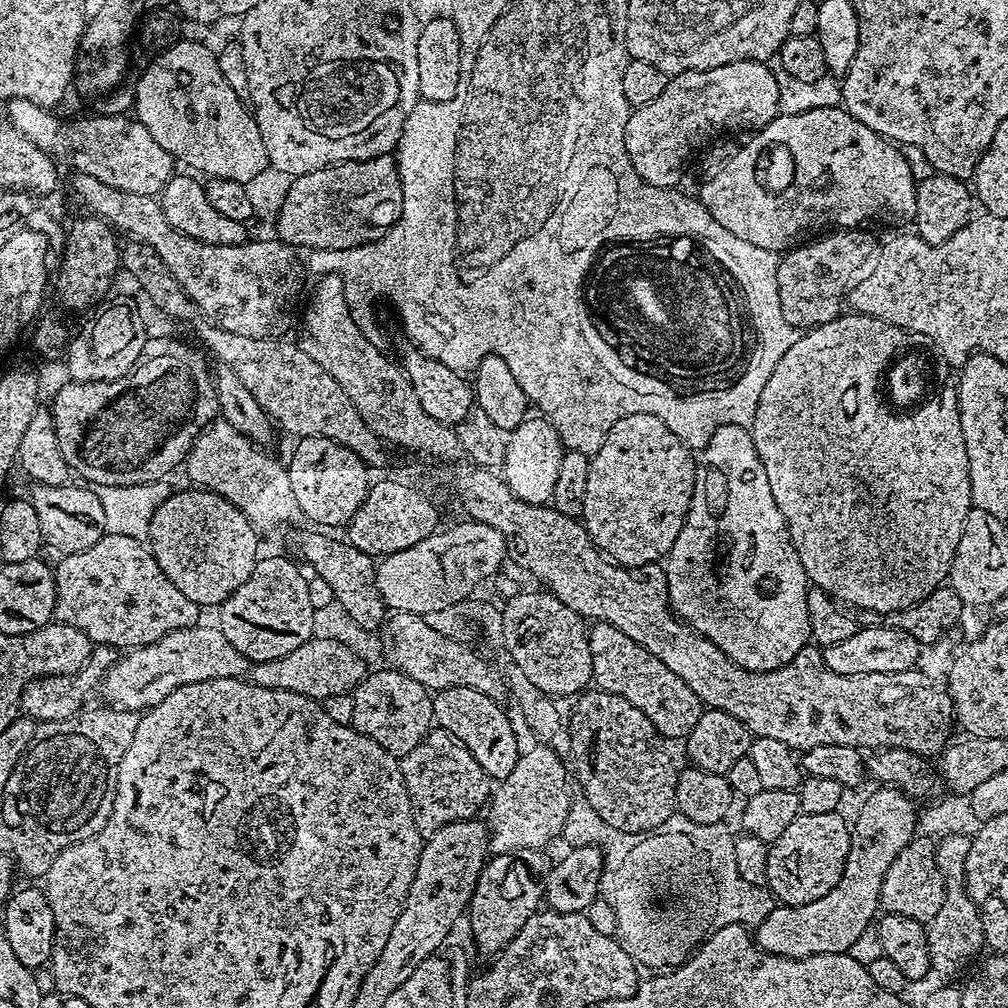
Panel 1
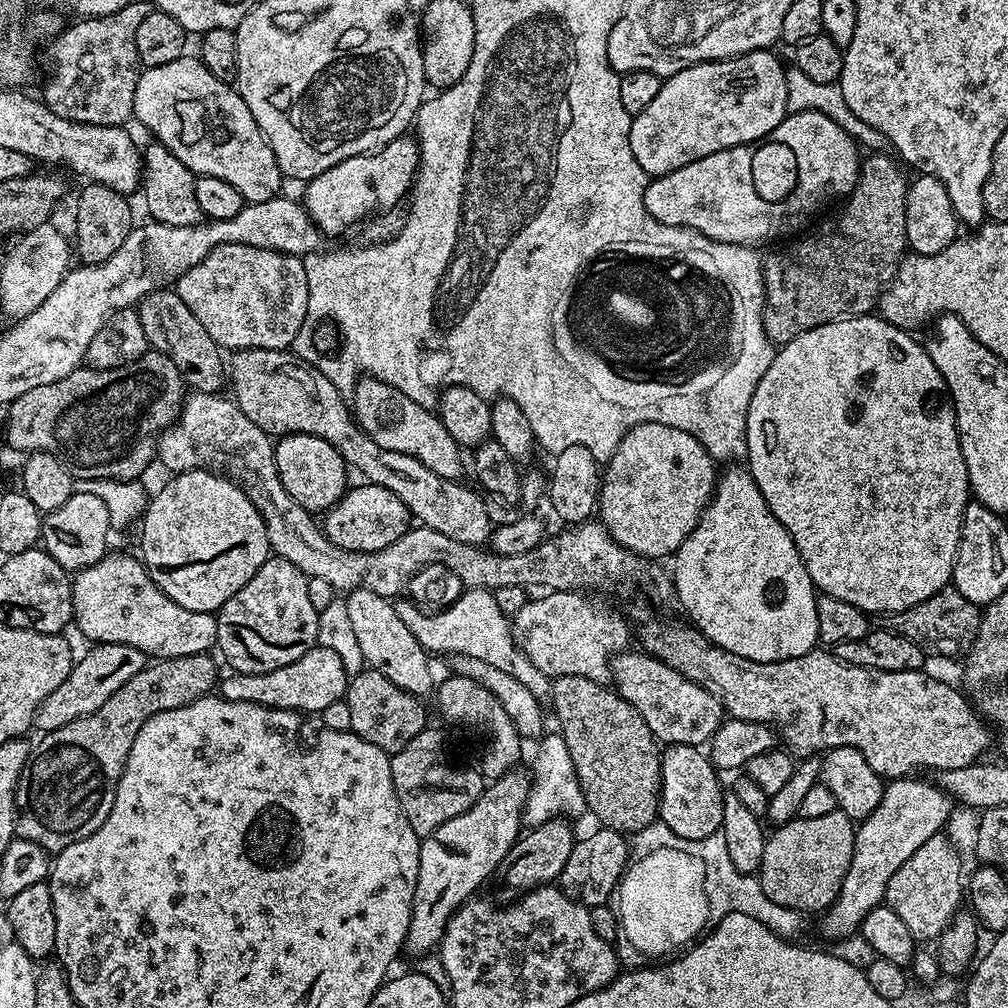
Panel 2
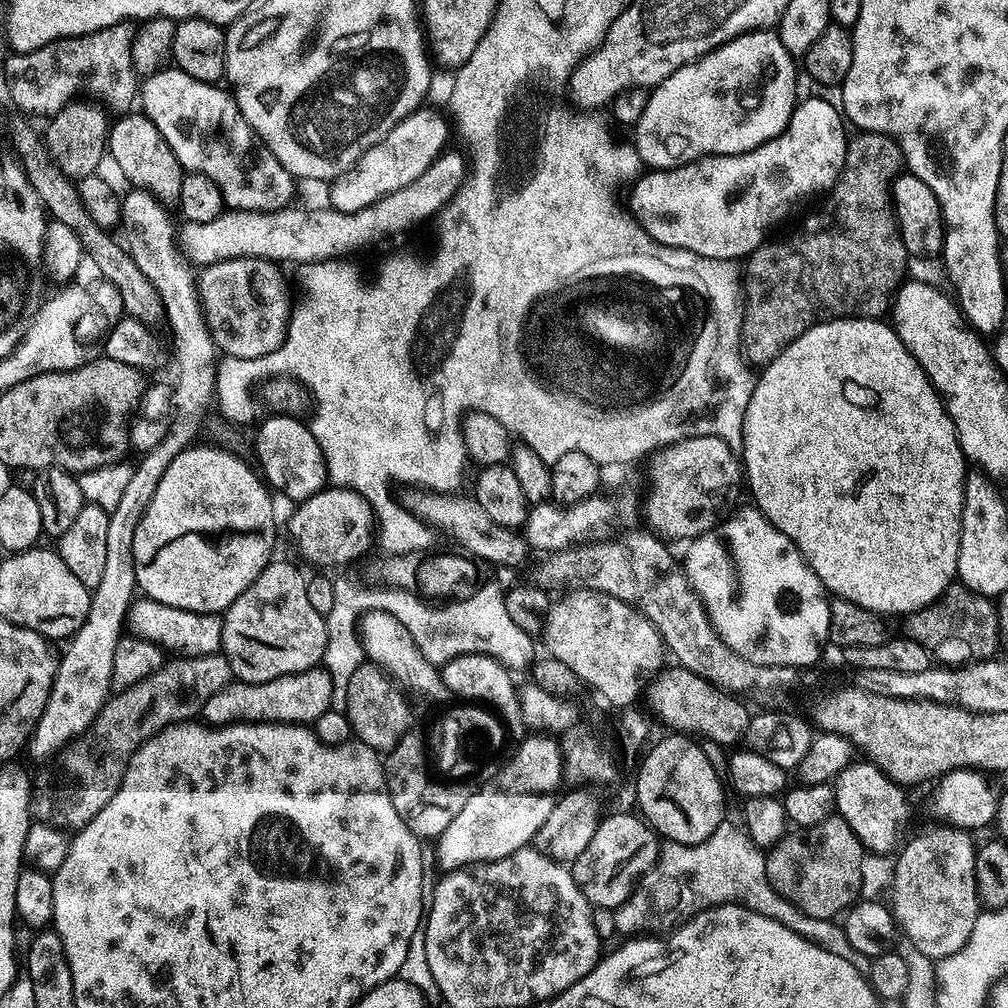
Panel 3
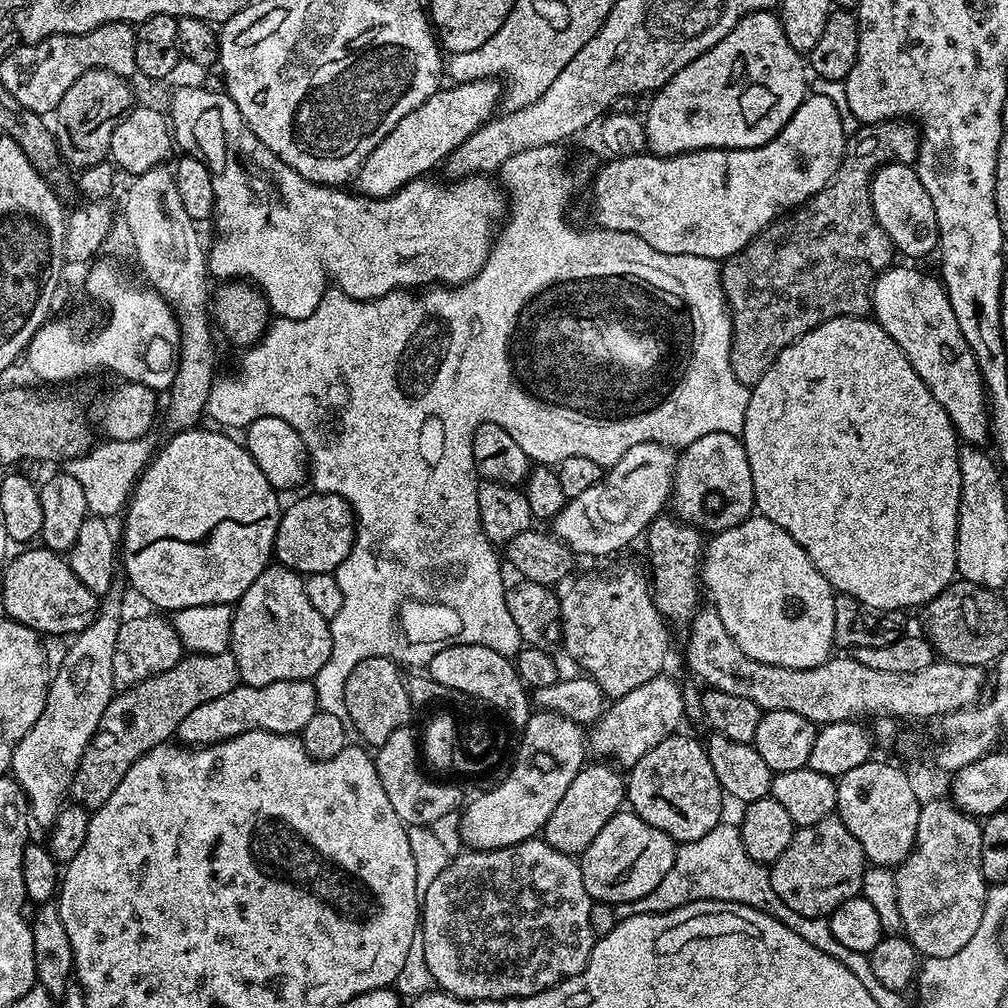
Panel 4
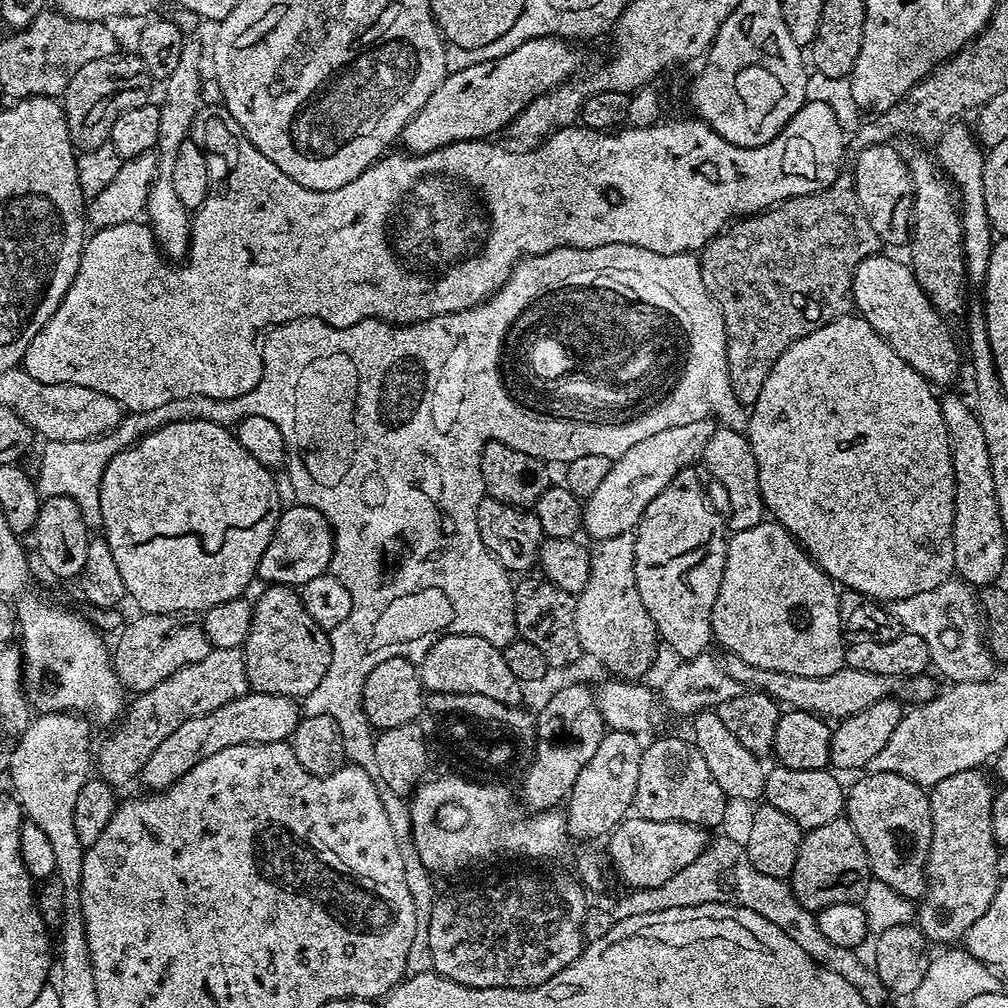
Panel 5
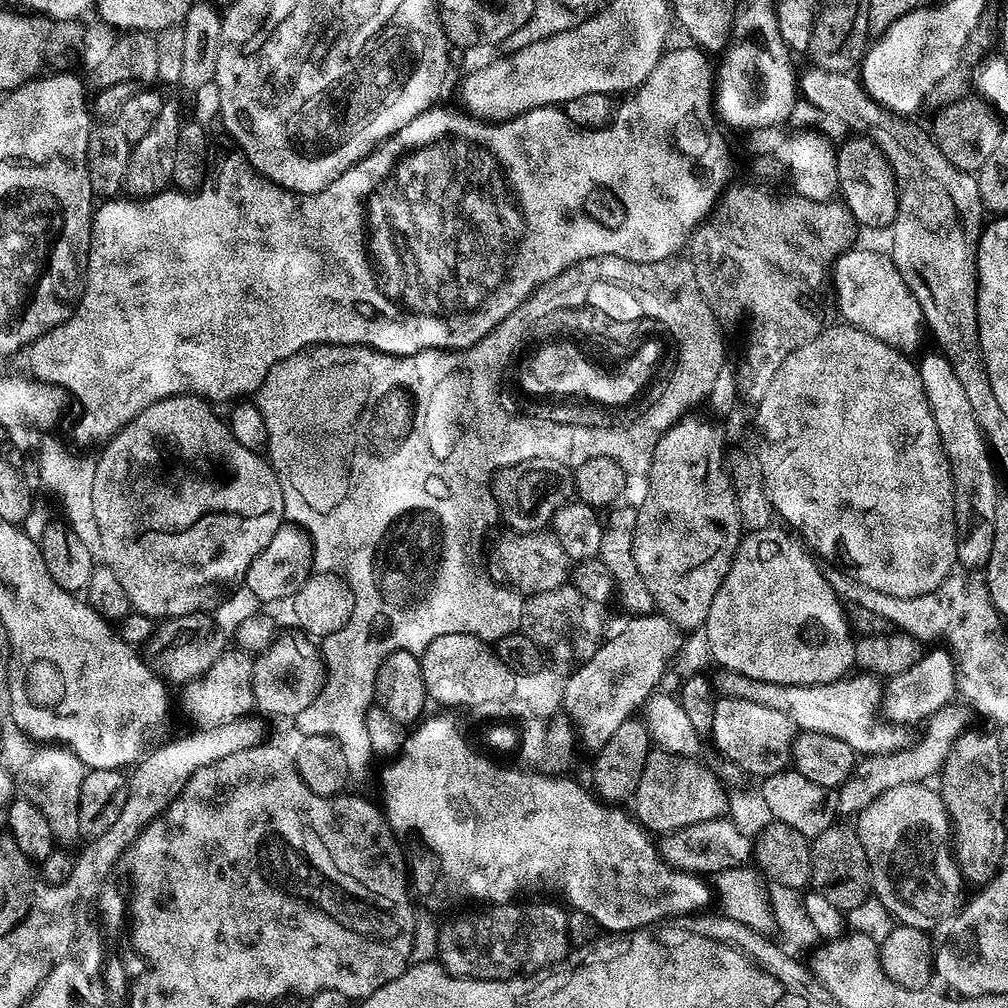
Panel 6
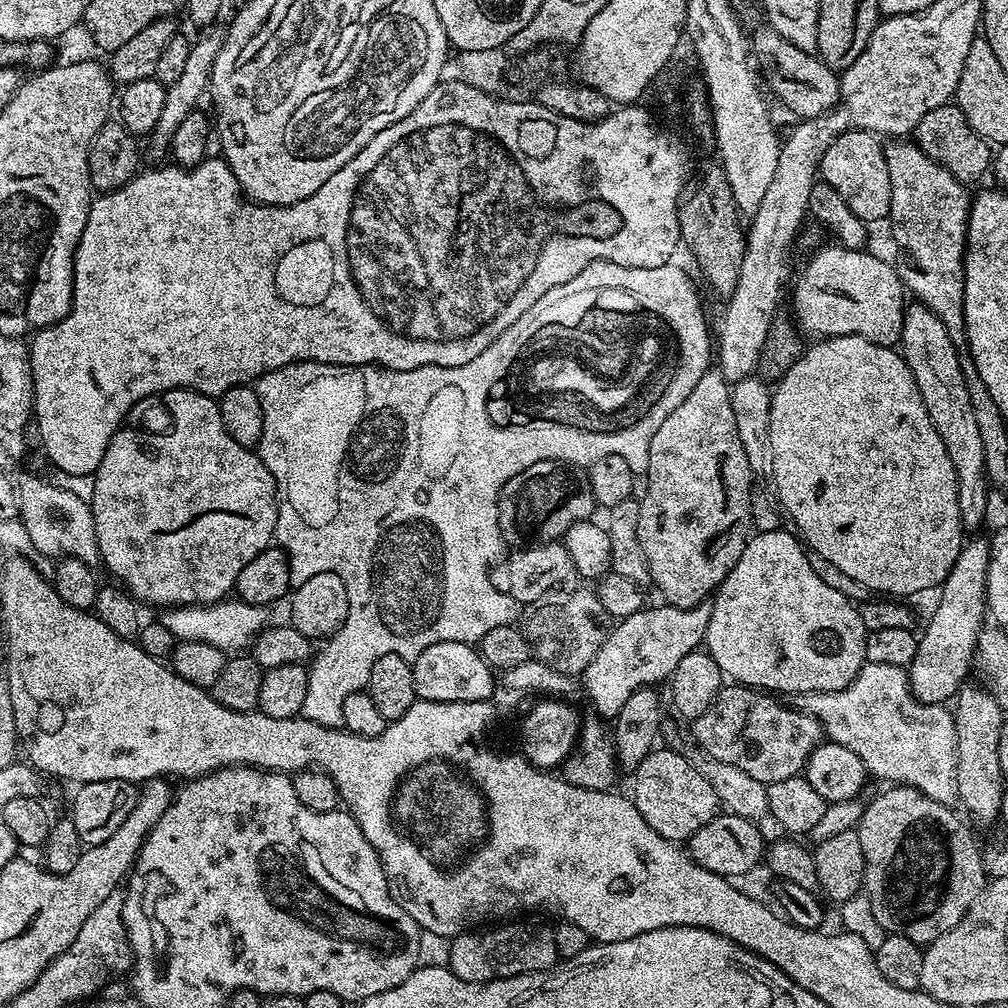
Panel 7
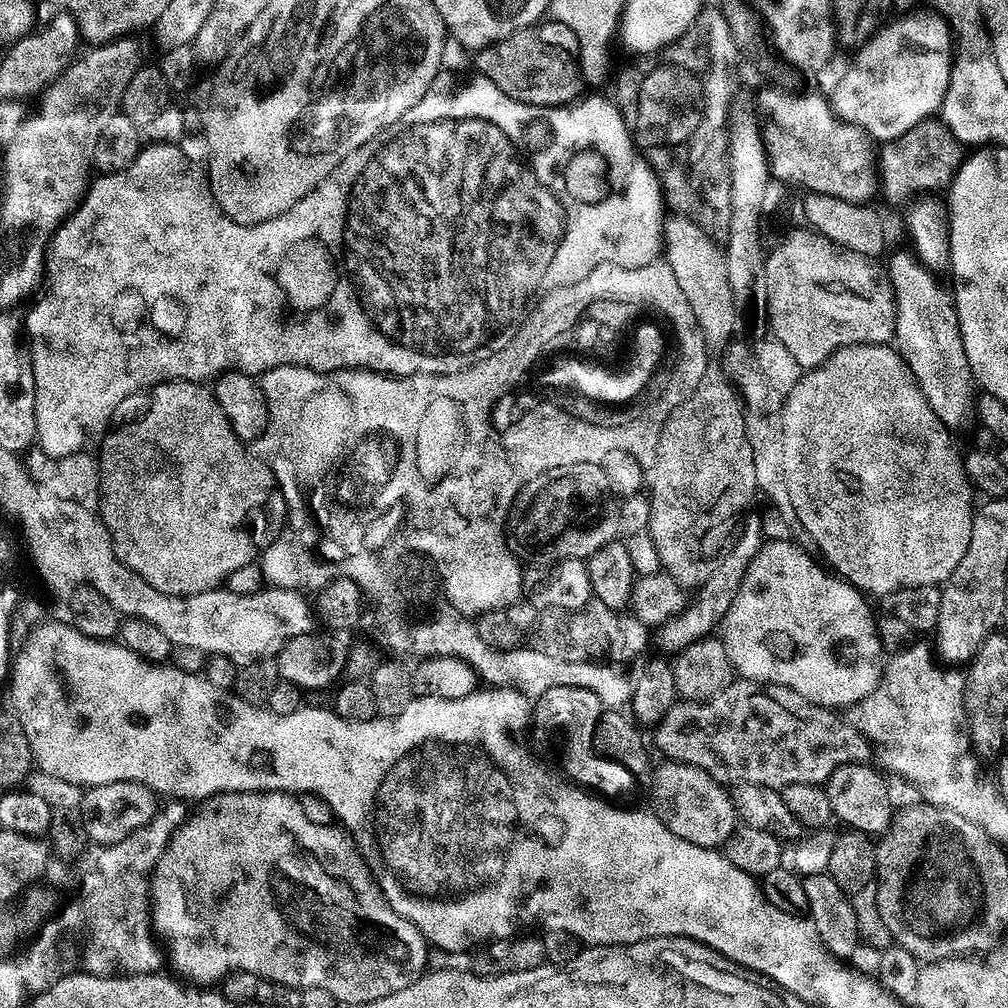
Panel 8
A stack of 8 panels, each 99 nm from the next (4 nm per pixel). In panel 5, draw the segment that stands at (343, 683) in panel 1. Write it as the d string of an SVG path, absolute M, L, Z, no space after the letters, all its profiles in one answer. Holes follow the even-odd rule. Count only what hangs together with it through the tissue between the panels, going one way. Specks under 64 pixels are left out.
M249 690L242 698L234 698L234 702L218 706L218 710L210 710L182 722L182 726L178 726L178 730L174 730L174 734L162 741L154 754L150 754L150 762L146 762L140 771L139 783L144 783L148 787L145 789L152 792L163 792L178 782L186 770L198 766L202 758L210 758L210 754L218 754L218 750L226 750L226 746L287 741L294 734L301 718L301 705L293 697Z

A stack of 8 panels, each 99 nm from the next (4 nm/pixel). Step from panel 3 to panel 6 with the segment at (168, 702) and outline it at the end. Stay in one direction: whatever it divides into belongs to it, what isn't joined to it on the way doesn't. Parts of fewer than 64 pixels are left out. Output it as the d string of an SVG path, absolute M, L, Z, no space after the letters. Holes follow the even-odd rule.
M225 650L198 678L189 680L179 689L180 708L193 720L196 726L222 724L225 720L236 720L239 716L249 715L256 708L254 682L252 681L253 657L239 650Z

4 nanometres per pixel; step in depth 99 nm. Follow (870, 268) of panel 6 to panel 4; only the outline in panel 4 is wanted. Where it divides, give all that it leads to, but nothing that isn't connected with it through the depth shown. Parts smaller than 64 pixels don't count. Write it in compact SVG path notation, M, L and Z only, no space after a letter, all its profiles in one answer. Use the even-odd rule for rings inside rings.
M887 268L872 284L872 312L876 323L898 342L930 394L938 398L938 406L946 410L957 437L969 445L980 446L990 436L982 374L966 338L962 338L962 330L958 330L958 318L954 318L954 306L950 306L943 283L932 276L916 268Z

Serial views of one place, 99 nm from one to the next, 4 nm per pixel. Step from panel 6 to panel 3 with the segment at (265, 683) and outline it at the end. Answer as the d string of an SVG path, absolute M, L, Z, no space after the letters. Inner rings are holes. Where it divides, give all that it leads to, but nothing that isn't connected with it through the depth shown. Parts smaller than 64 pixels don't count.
M276 558L266 565L262 574L258 574L252 585L223 613L220 647L222 655L230 662L230 670L236 680L270 682L270 678L282 678L286 674L310 670L323 661L328 626L325 617L320 616L309 601L307 585L308 576L298 565Z

